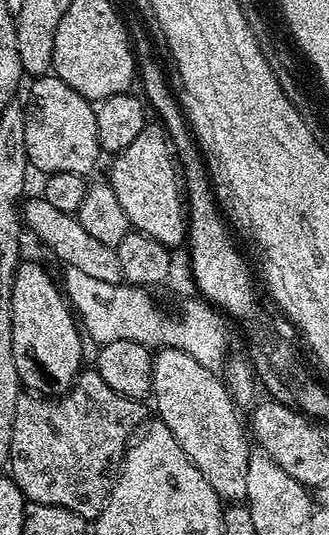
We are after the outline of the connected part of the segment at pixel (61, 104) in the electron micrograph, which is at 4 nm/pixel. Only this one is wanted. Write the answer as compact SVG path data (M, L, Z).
M55 73L33 78L31 83L24 113L29 164L48 175L78 173L87 176L88 170L102 158L95 106L70 89L70 85L66 85L66 81L59 79Z

